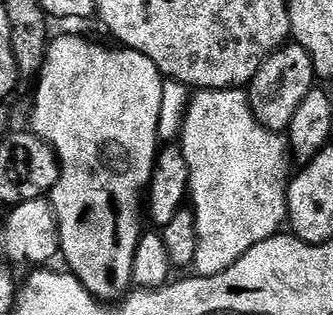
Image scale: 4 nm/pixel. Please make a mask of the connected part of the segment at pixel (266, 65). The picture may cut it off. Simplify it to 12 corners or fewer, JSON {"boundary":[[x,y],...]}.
{"boundary":[[290,41],[249,82],[249,108],[288,132],[315,72]]}

